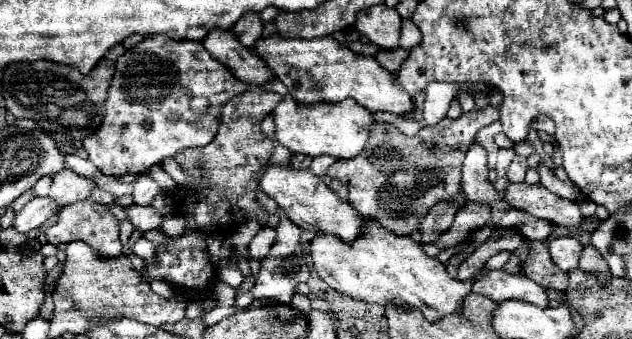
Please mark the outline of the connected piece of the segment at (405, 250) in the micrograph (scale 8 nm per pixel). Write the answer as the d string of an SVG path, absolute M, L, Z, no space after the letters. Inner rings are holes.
M373 221L365 223L363 233L353 243L337 235L317 233L309 243L309 255L313 269L329 287L367 303L395 303L421 309L429 321L459 311L463 299L471 293L471 281L453 279L445 265L429 257L411 237L399 237Z

